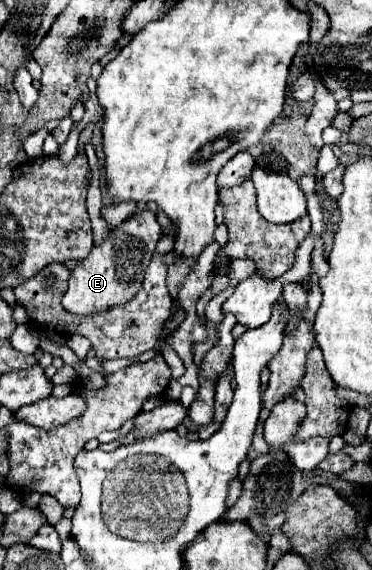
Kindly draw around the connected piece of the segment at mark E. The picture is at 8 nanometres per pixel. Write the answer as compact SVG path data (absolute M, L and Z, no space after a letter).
M148 209L120 223L118 231L112 231L102 245L92 247L90 255L76 265L68 281L68 291L62 297L62 307L74 315L98 315L116 305L128 303L144 281L146 267L152 259L160 235L162 227Z

